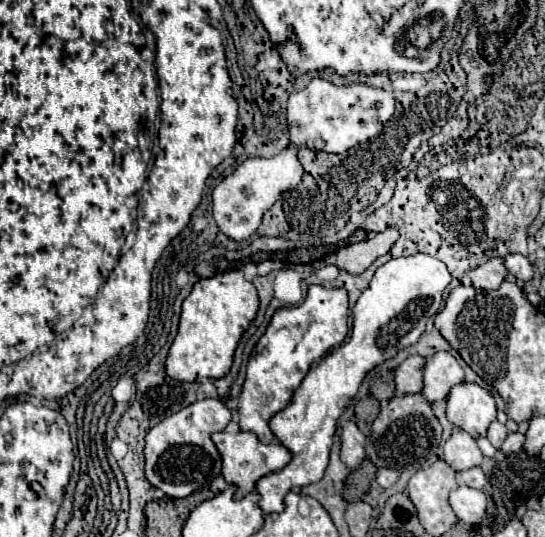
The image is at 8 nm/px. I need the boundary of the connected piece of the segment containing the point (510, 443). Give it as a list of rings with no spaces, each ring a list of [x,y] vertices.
[[[510,432],[508,436],[506,436],[506,440],[504,440],[504,444],[502,444],[502,452],[504,454],[512,454],[512,452],[518,452],[518,450],[522,450],[522,442],[524,442],[524,434],[520,434],[520,432]]]

